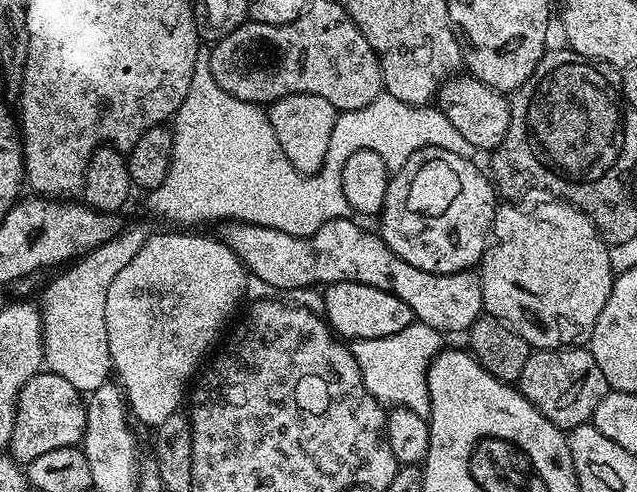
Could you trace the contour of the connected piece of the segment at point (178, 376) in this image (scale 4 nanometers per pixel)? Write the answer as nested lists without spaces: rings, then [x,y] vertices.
[[[157,232],[154,236],[152,233],[135,258],[115,274],[115,282],[111,282],[107,290],[105,315],[109,359],[125,393],[128,411],[135,420],[137,415],[139,423],[156,426],[178,415],[180,408],[177,407],[180,404],[182,407],[191,381],[218,343],[221,327],[234,319],[233,311],[240,306],[241,299],[246,299],[246,279],[245,265],[224,242],[209,236],[188,236],[185,232]]]

